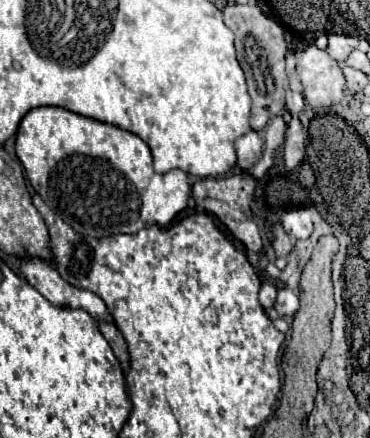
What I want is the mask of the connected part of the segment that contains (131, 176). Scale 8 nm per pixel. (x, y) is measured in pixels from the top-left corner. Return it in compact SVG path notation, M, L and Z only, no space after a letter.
M38 107L22 119L16 133L16 155L22 161L34 191L42 195L54 213L58 213L82 235L106 237L118 233L136 233L152 223L166 227L188 205L188 175L180 169L158 175L152 167L150 149L138 135L76 115L62 107Z

